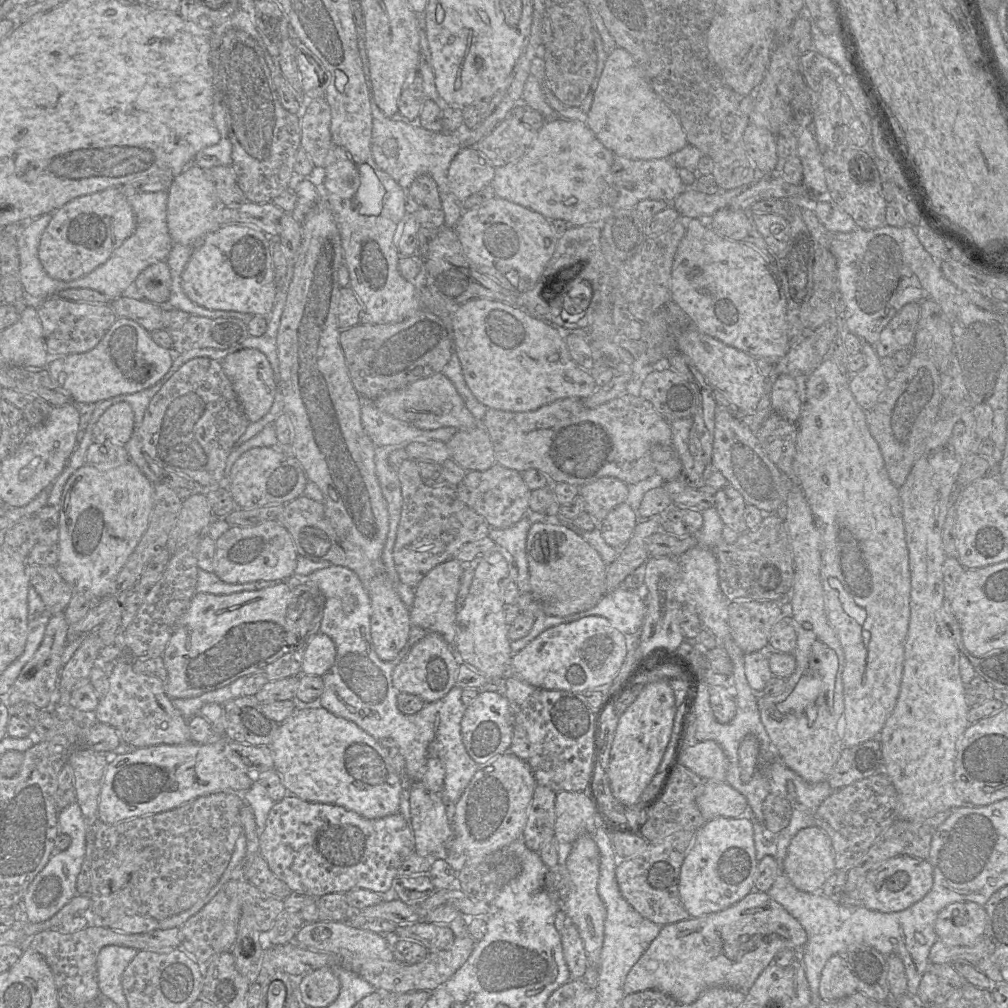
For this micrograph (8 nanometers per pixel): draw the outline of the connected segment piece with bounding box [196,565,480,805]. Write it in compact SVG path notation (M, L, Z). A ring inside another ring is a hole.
M332 565L309 575L293 574L287 581L279 579L227 583L214 572L199 569L196 592L229 594L260 590L281 583L296 587L309 581L314 582L324 596L320 633L329 636L336 646L334 663L321 676L324 691L317 704L354 722L376 739L393 739L405 759L406 785L409 780L421 783L427 790L439 794L446 803L455 805L480 766L469 756L462 739L461 720L466 709L461 700L463 689L452 688L443 698L426 703L413 715L403 714L398 709L397 696L400 692L393 685L392 672L399 661L384 661L376 654L370 631L370 596L354 571Z

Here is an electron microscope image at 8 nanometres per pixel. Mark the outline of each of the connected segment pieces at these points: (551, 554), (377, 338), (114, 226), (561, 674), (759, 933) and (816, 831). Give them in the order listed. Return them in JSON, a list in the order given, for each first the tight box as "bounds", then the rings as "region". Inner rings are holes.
[{"bounds":[526,523,607,617],"region":[[[534,523],[527,535],[526,554],[531,592],[545,605],[548,614],[563,617],[586,611],[607,593],[607,564],[580,535],[565,526]]]},{"bounds":[339,308,455,402],"region":[[[425,308],[397,323],[358,324],[351,328],[342,329],[339,343],[356,392],[363,401],[371,402],[383,394],[401,389],[417,380],[442,373],[455,353],[450,315],[436,314]]]},{"bounds":[38,188,135,281],"region":[[[107,188],[102,191],[77,197],[52,212],[50,223],[41,235],[38,246],[39,260],[49,276],[62,281],[78,279],[103,264],[135,230],[135,213],[120,188]]]},{"bounds":[507,616,627,693],"region":[[[587,616],[542,632],[525,648],[512,655],[507,676],[515,675],[538,689],[581,693],[610,684],[626,654],[627,640],[623,633],[603,617]]]},{"bounds":[625,890,807,1004],"region":[[[753,890],[725,910],[691,917],[661,926],[657,937],[628,972],[625,995],[644,990],[658,990],[681,1004],[691,1004],[707,989],[728,987],[748,992],[763,970],[781,950],[804,947],[807,934],[802,925],[767,893]]]},{"bounds":[783,825,835,893],"region":[[[816,825],[803,828],[791,839],[784,859],[783,873],[798,890],[820,893],[822,886],[835,870],[832,843],[821,828]]]}]

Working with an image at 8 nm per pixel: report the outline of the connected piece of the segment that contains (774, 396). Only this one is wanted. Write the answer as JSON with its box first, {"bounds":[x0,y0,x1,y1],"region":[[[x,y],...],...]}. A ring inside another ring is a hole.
{"bounds":[768,375,807,421],"region":[[[780,375],[768,379],[771,380],[771,407],[789,421],[799,421],[805,403],[807,377]]]}

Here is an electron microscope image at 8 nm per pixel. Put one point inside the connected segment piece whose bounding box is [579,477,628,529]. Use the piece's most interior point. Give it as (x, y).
(601, 496)

